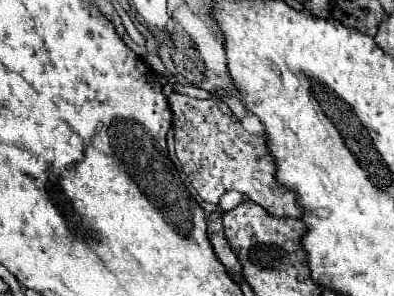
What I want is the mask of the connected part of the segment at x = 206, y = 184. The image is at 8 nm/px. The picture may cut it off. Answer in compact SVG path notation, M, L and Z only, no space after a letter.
M174 92L168 96L168 102L172 108L176 156L202 200L218 204L222 194L236 190L276 218L300 218L304 214L298 194L278 182L276 160L268 152L266 140L246 134L240 120L222 100L196 100Z

